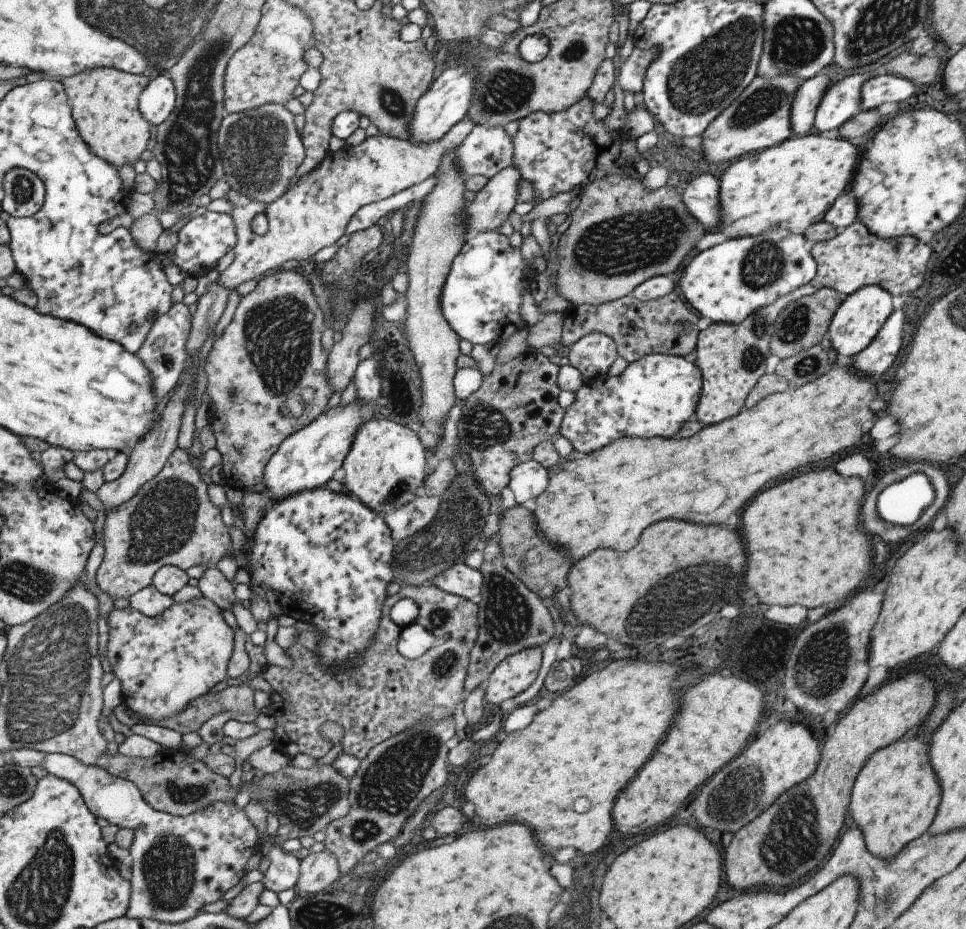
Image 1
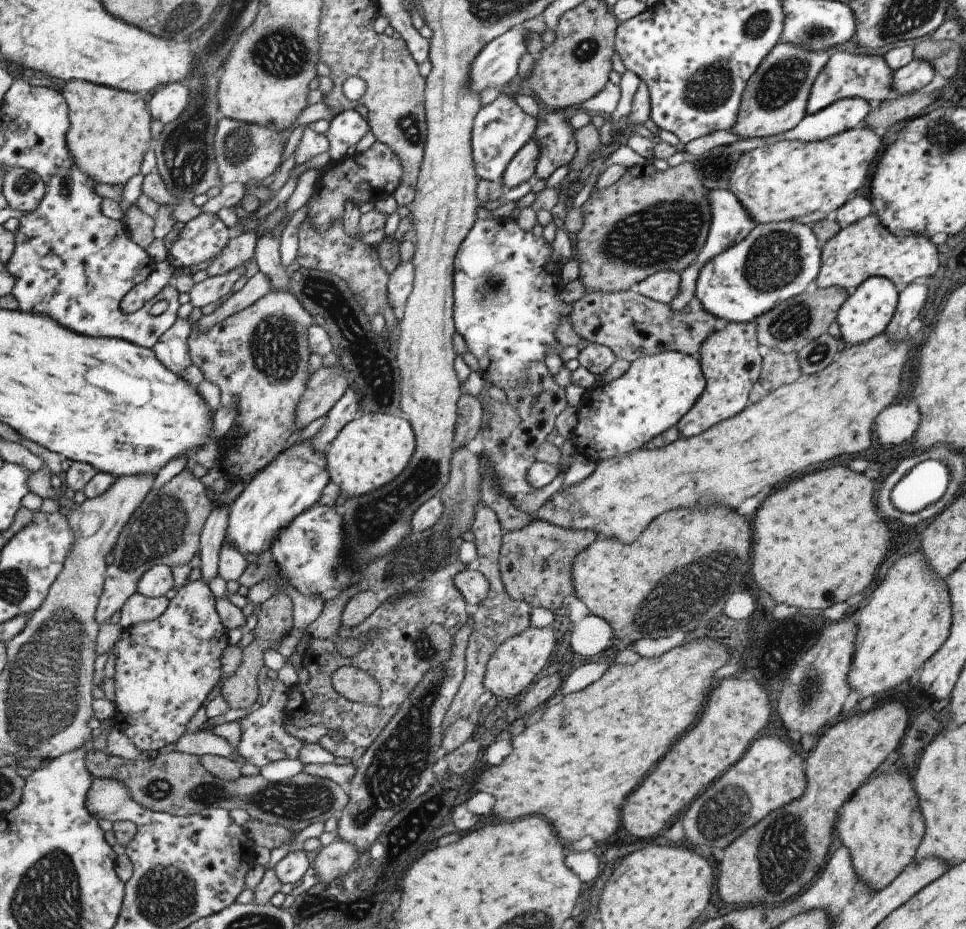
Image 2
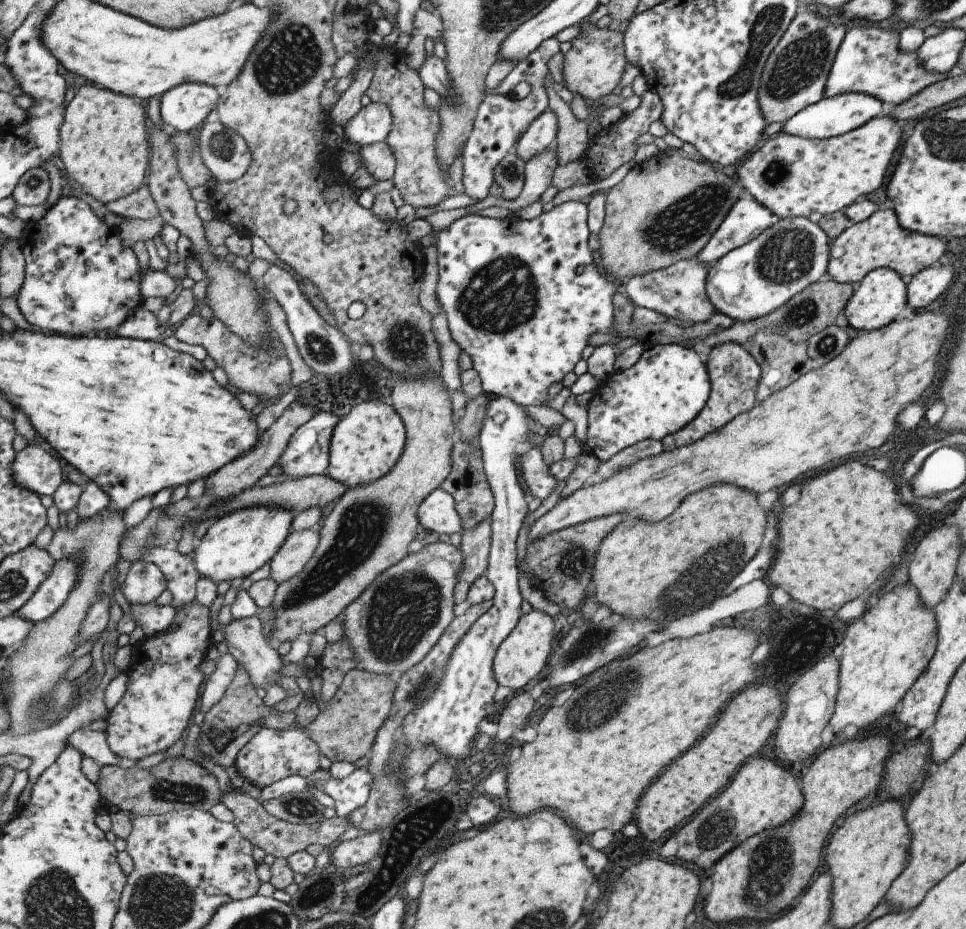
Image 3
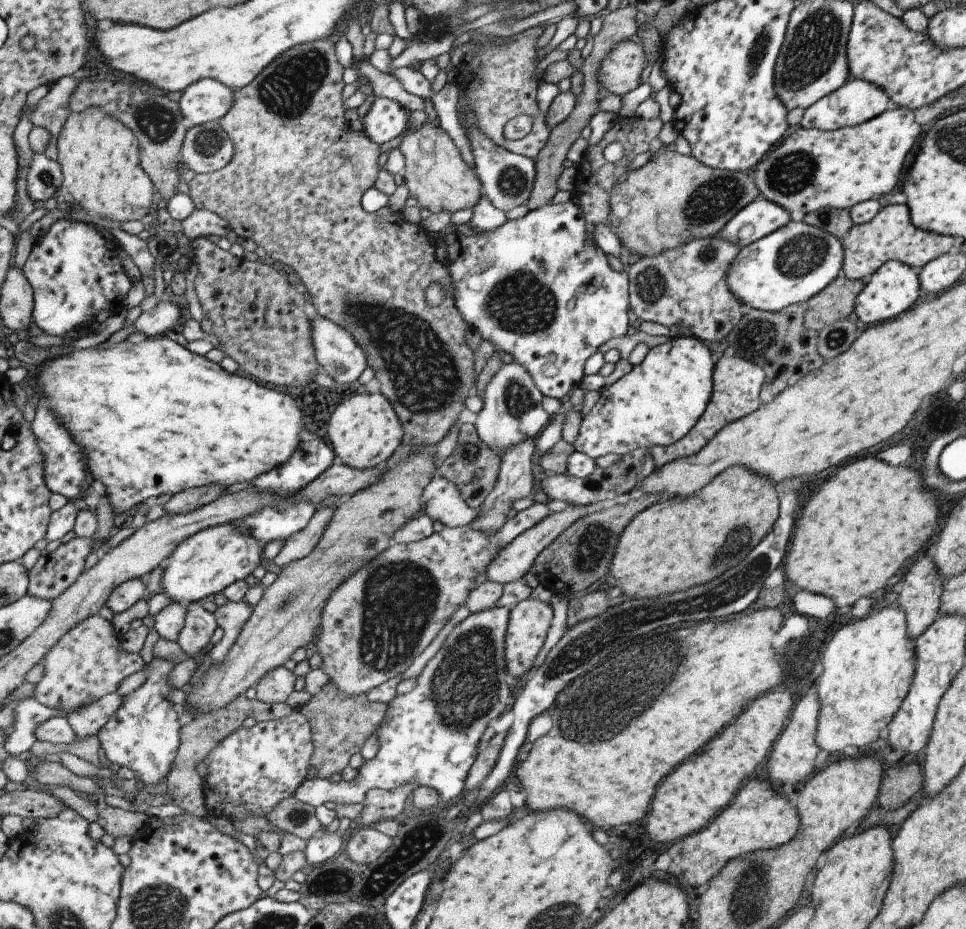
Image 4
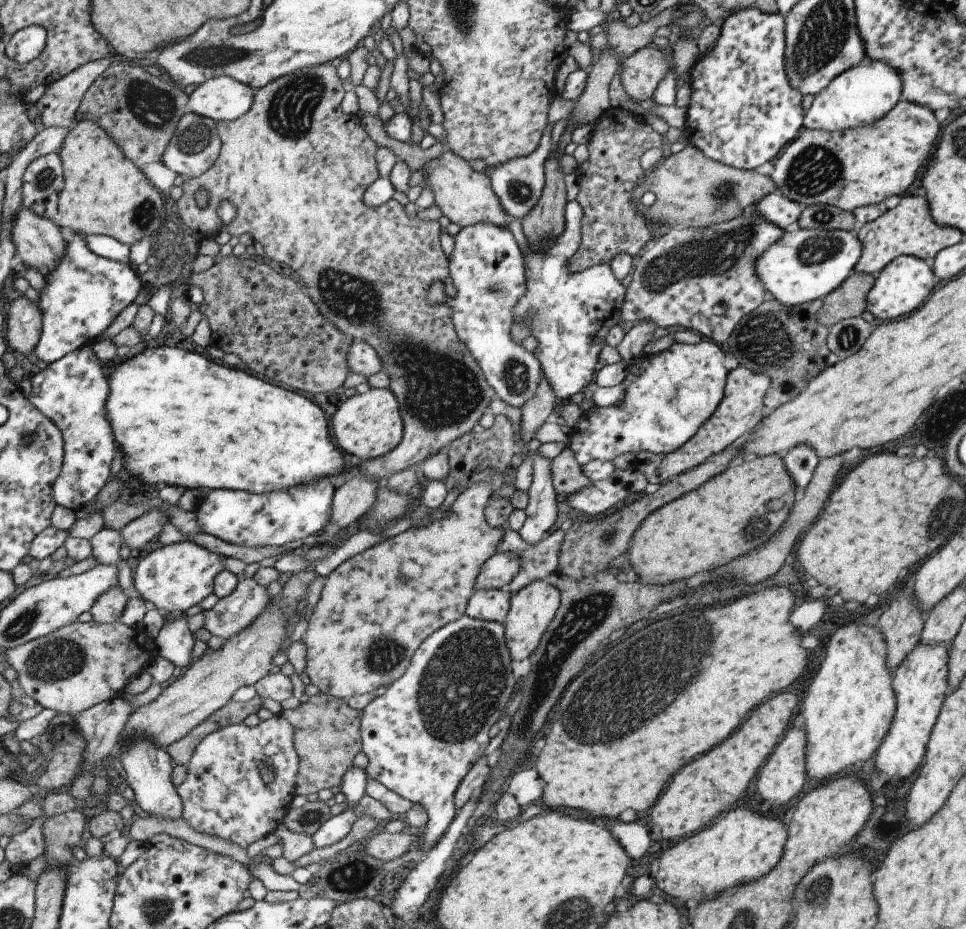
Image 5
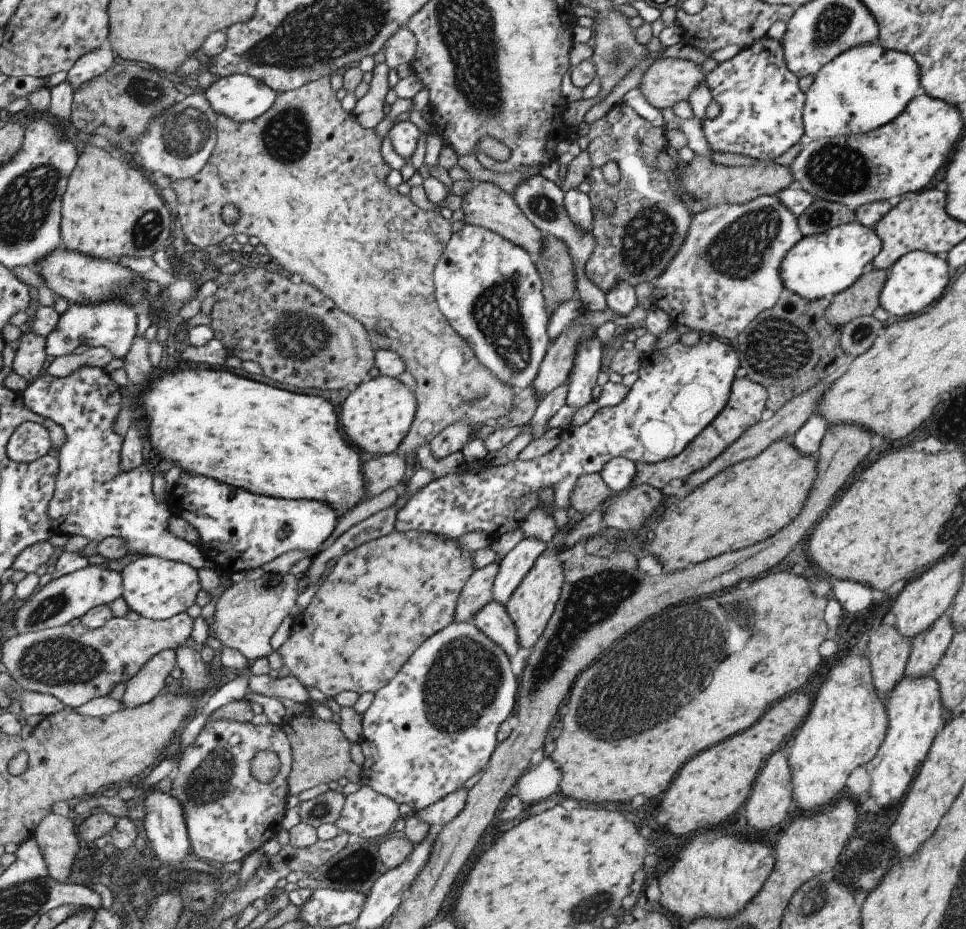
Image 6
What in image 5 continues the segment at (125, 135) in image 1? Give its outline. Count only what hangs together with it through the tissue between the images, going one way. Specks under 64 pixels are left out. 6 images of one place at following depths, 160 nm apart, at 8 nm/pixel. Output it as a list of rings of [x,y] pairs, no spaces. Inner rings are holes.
[[[76,122],[60,149],[64,164],[65,186],[60,194],[57,223],[66,234],[73,232],[87,235],[109,235],[125,244],[133,244],[143,236],[155,237],[163,214],[160,190],[153,186],[141,169],[127,156],[124,148],[107,134],[107,129],[97,122]]]

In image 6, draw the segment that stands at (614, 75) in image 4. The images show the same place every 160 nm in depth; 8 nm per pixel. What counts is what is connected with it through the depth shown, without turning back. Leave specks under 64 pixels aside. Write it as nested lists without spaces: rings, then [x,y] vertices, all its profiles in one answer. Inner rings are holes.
[[[671,57],[654,58],[643,72],[637,88],[655,110],[686,100],[693,86],[704,79],[699,65]]]

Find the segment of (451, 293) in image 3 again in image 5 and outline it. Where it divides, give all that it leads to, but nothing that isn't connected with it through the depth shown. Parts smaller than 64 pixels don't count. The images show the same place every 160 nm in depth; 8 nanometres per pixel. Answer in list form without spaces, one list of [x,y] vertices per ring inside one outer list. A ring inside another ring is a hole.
[[[575,199],[566,202],[562,231],[552,239],[543,237],[536,249],[529,246],[527,250],[521,251],[525,290],[512,308],[512,322],[521,322],[523,326],[527,326],[529,334],[537,341],[532,355],[540,364],[542,376],[546,378],[553,396],[561,401],[577,394],[591,382],[593,370],[597,369],[597,355],[605,345],[605,334],[611,326],[622,324],[621,307],[626,293],[626,288],[615,278],[607,263],[596,264],[575,273],[568,272],[565,268],[567,259],[577,250],[580,241],[581,213],[581,207]]]

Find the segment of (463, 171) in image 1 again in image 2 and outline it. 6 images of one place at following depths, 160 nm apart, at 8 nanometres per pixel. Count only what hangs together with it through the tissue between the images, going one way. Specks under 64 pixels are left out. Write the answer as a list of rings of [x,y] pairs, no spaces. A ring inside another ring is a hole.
[[[500,93],[487,106],[481,106],[473,118],[470,134],[472,164],[478,180],[500,181],[511,158],[529,138],[532,138],[535,126],[537,126],[537,118],[524,113],[515,100],[504,93]]]

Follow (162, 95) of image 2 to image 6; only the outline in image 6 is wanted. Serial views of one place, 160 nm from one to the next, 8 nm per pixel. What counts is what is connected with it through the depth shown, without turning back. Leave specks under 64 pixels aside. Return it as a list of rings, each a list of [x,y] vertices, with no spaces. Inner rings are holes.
[[[234,74],[215,79],[202,93],[215,114],[229,117],[233,122],[253,120],[267,110],[275,100],[276,92],[255,78]]]

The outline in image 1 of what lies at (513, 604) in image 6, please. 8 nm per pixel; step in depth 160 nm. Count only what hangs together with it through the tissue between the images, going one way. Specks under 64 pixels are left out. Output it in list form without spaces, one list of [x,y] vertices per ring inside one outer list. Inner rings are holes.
[[[541,648],[527,649],[509,655],[495,666],[483,684],[486,702],[501,704],[531,686],[541,666]]]

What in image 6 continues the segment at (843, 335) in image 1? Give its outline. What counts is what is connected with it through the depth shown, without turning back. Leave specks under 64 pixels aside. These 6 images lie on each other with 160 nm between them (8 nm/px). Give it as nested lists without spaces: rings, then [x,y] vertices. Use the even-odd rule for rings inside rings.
[[[909,251],[900,256],[888,269],[878,294],[878,306],[891,316],[919,314],[927,304],[935,302],[947,286],[947,263],[943,256],[927,251]]]

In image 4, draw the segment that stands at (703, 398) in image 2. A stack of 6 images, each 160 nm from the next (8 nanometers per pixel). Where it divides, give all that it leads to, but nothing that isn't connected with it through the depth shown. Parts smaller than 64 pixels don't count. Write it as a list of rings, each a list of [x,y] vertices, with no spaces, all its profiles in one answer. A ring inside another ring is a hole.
[[[721,355],[715,359],[712,374],[712,391],[709,402],[697,422],[691,427],[684,437],[677,442],[667,446],[654,446],[649,449],[654,460],[654,468],[658,469],[662,464],[669,462],[677,457],[686,457],[693,454],[695,450],[703,448],[707,440],[711,440],[715,432],[719,432],[729,422],[745,416],[761,404],[759,391],[764,381],[764,372],[754,362],[746,361],[737,355]]]

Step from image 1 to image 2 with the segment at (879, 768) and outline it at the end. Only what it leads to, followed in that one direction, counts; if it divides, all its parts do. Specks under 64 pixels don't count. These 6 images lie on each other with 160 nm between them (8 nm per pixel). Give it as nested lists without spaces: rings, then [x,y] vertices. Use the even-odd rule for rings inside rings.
[[[899,763],[887,773],[871,774],[838,811],[835,830],[839,842],[848,848],[856,875],[872,889],[887,886],[911,862],[921,842],[924,820],[912,780]]]

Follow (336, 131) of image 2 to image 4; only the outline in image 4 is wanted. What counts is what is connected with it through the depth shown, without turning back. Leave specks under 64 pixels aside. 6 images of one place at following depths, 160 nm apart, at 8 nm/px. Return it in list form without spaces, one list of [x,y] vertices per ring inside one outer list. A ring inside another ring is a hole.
[[[378,93],[362,119],[361,130],[371,142],[380,145],[399,136],[406,122],[402,105]]]

